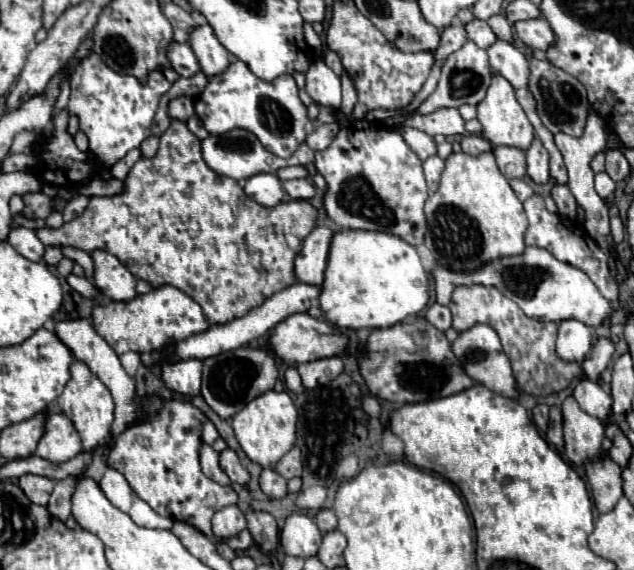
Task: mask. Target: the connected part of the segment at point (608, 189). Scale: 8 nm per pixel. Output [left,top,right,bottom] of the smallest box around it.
[595,173,615,197]

